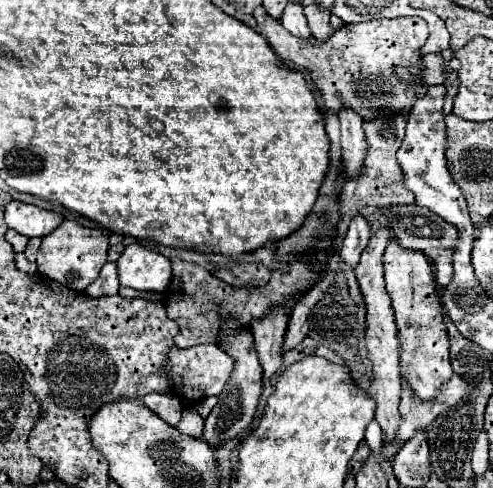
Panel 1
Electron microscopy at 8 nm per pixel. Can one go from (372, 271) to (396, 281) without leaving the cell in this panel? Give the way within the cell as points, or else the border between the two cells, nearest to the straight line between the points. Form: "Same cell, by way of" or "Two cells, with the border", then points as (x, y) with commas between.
Two cells, with the border (390, 237), (383, 256), (384, 279), (387, 292), (392, 300), (398, 337), (400, 338), (400, 361)

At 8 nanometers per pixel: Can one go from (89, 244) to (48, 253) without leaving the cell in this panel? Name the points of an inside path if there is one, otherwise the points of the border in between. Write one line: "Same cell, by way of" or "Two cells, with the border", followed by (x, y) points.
Same cell, by way of (69, 258)

